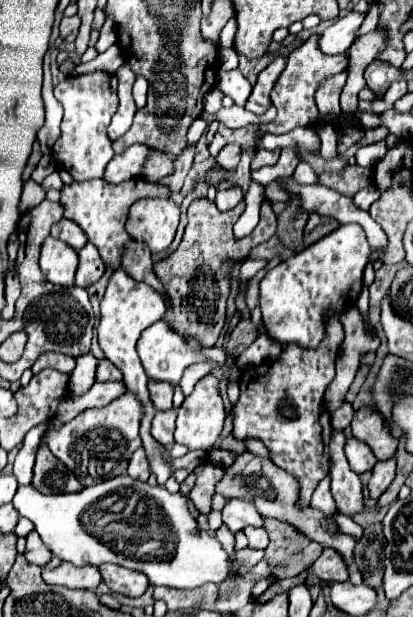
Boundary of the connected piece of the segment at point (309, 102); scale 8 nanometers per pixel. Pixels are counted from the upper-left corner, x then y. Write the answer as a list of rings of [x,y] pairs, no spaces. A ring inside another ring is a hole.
[[[317,35],[309,37],[299,49],[291,51],[289,53],[289,59],[287,59],[287,65],[283,69],[283,73],[279,75],[273,91],[271,91],[271,103],[273,107],[277,109],[277,117],[271,121],[271,123],[265,123],[257,129],[257,135],[263,137],[267,133],[273,133],[273,135],[281,135],[281,133],[287,133],[287,131],[293,131],[295,127],[309,127],[317,121],[319,117],[319,111],[317,111],[317,105],[315,105],[315,91],[319,87],[319,83],[329,77],[329,75],[335,75],[339,71],[343,71],[349,63],[349,57],[347,55],[325,55],[317,49]]]

